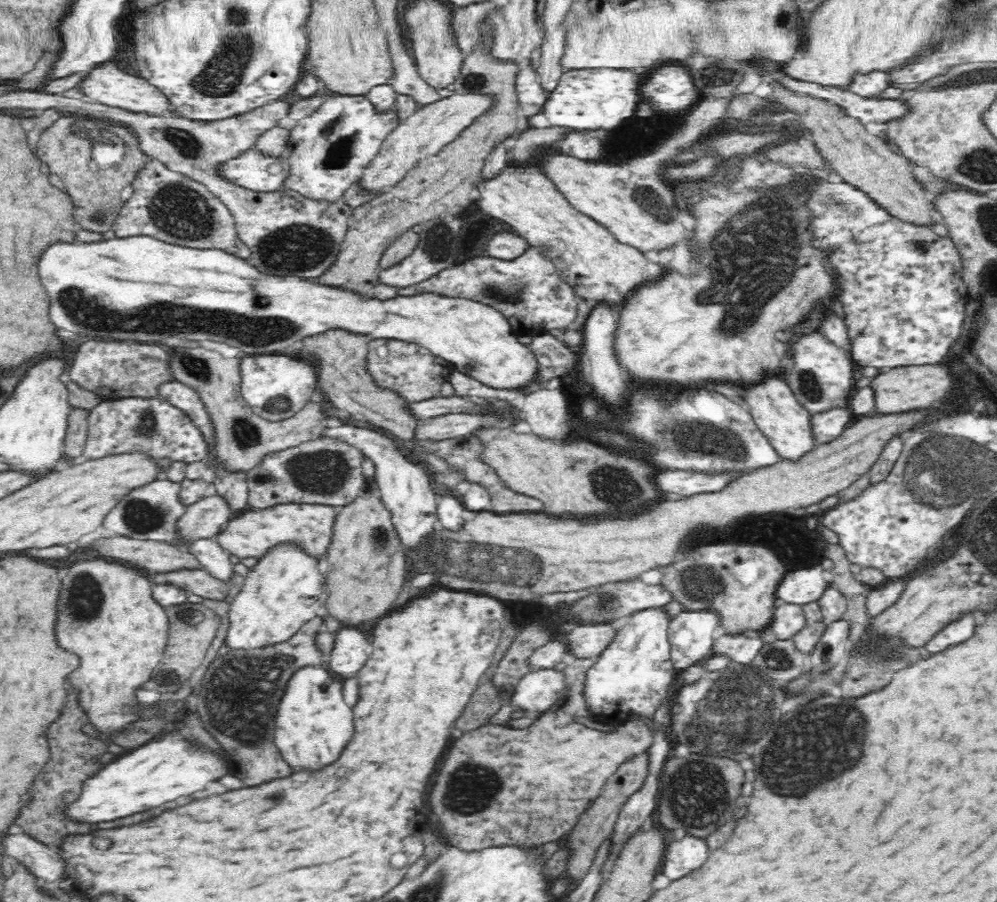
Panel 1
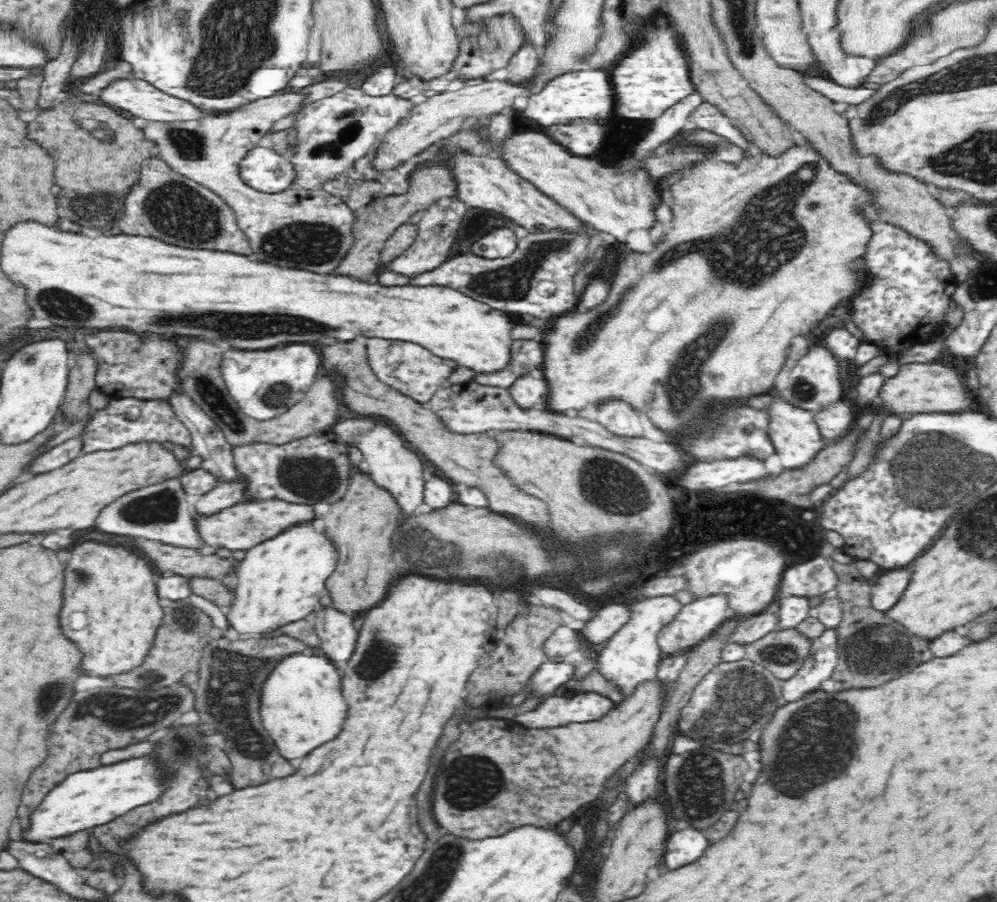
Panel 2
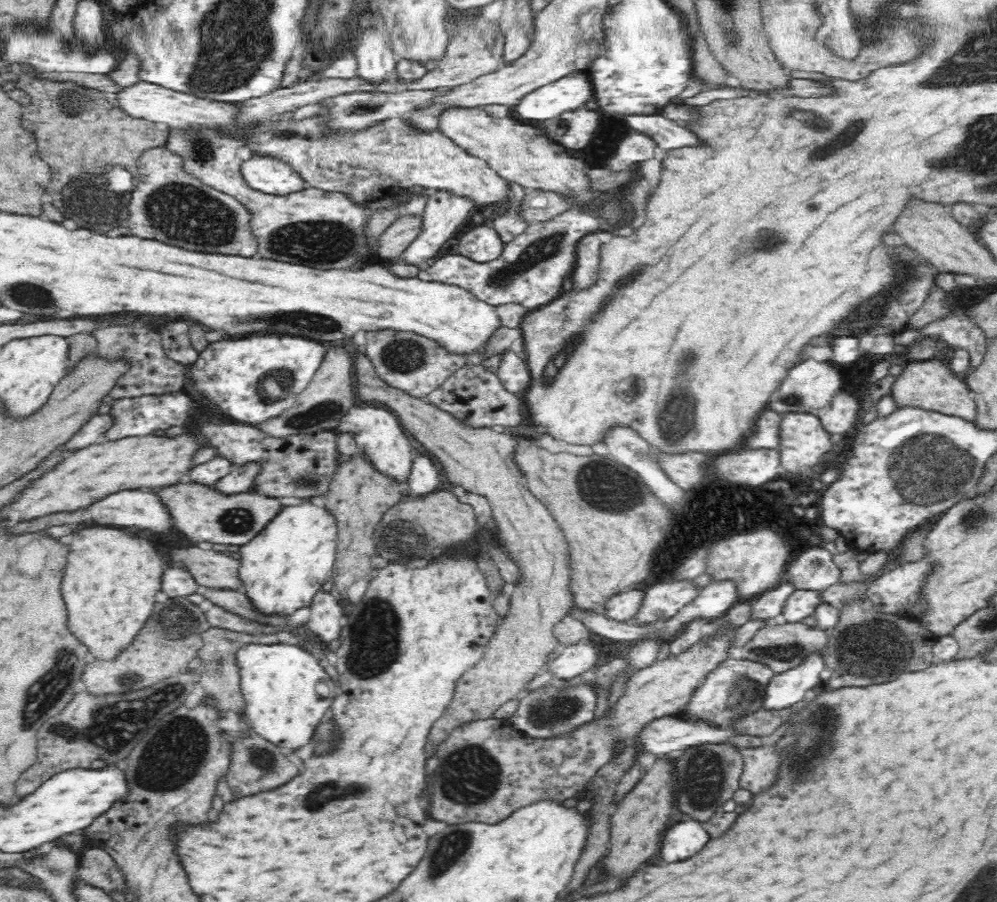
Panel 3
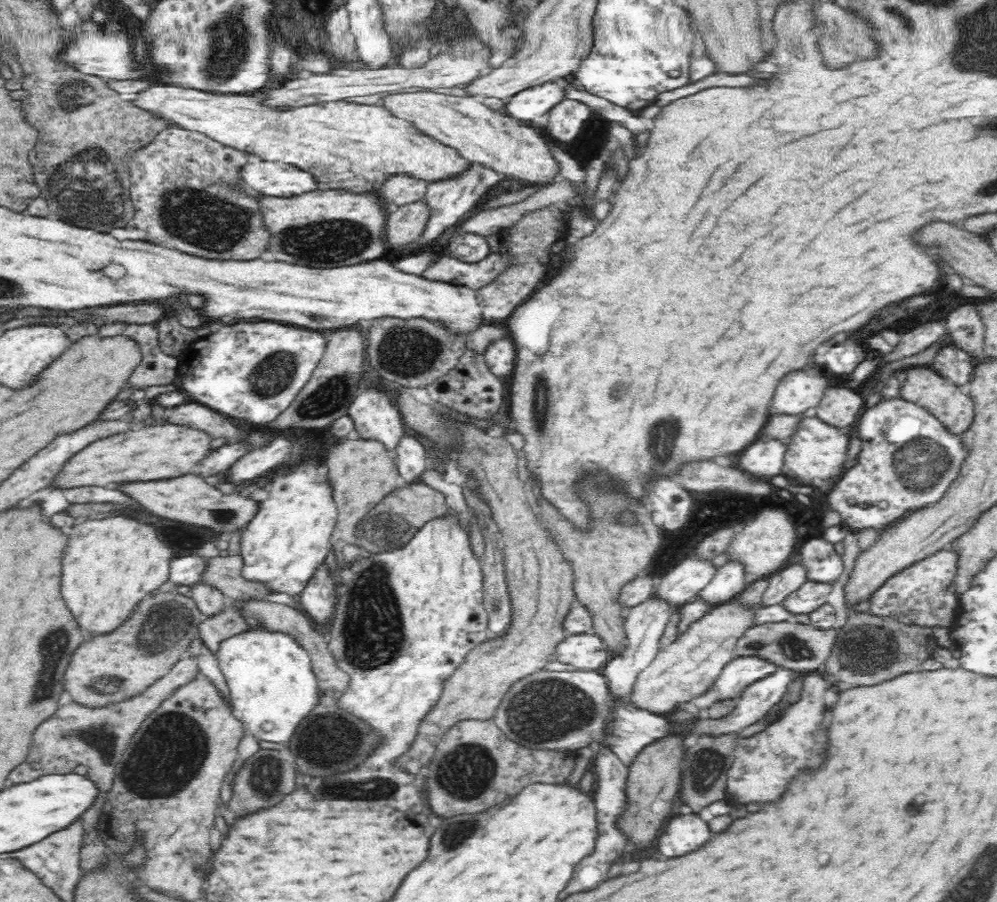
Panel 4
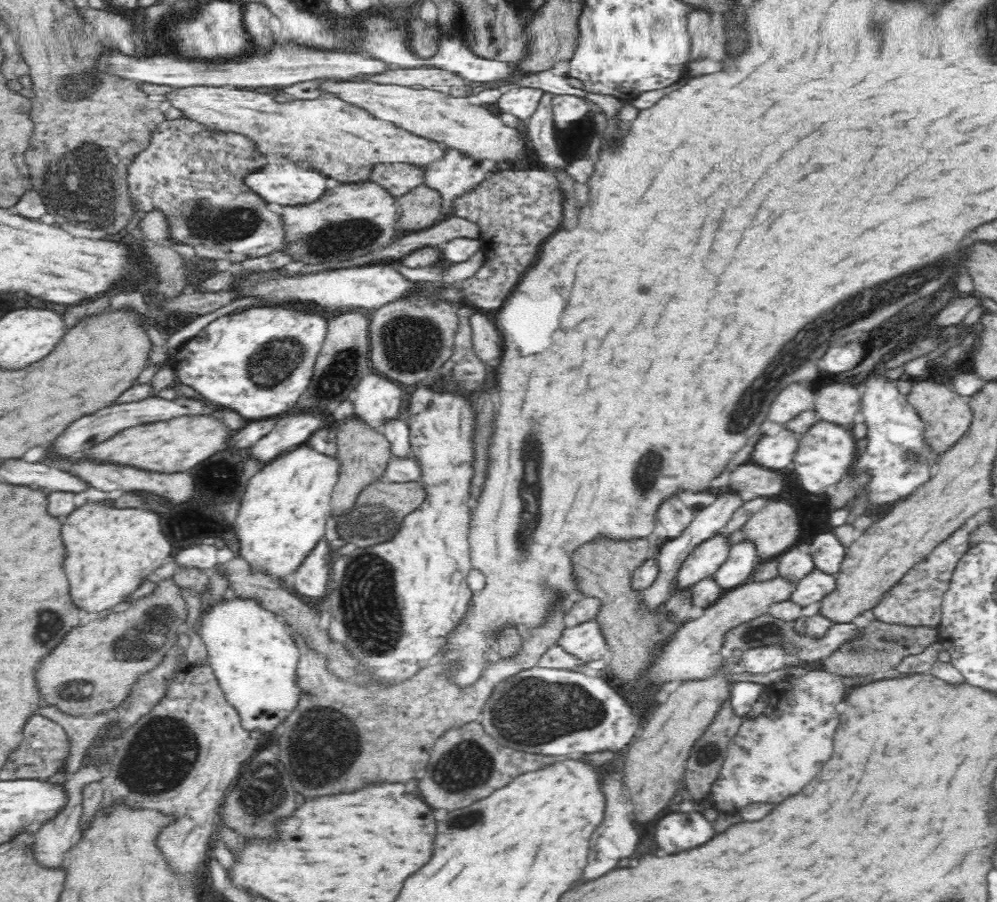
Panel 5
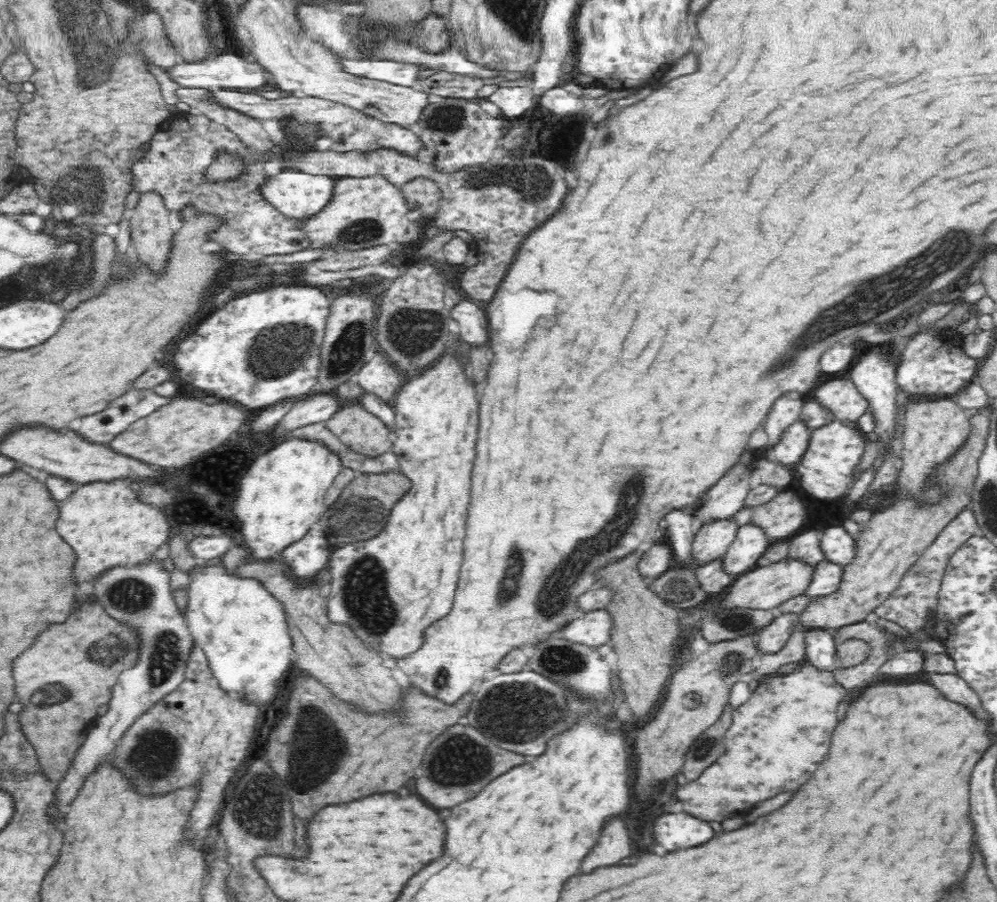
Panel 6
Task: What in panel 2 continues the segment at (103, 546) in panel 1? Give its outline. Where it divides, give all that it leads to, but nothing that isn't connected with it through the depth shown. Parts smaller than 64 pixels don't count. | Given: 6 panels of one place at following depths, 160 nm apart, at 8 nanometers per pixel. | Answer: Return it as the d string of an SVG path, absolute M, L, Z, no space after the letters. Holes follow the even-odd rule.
M134 538L132 542L142 550L160 572L182 575L183 577L200 577L222 579L224 574L232 570L232 562L226 558L198 549L177 547L152 539Z

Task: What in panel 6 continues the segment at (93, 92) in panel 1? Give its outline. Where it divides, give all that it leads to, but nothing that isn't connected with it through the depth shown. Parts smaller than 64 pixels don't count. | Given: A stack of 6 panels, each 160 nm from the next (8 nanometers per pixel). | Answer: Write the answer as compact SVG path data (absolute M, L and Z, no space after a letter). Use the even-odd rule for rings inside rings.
M212 90L212 97L220 101L222 105L234 107L246 115L254 118L288 118L296 117L302 122L320 123L322 136L328 136L334 142L330 148L336 152L348 151L369 151L378 147L392 147L398 151L407 152L416 156L423 148L422 140L416 136L411 129L399 124L387 123L370 115L364 114L361 110L350 108L349 106L324 100L318 97L308 97L303 95L291 95L279 99L271 100L260 96L258 93L245 92L244 90Z

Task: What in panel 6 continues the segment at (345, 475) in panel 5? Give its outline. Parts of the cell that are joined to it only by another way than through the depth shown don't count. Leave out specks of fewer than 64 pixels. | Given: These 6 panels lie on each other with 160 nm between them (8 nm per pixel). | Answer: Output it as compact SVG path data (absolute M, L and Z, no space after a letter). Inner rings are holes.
M358 401L340 406L324 425L346 446L371 458L388 452L394 441L388 425Z

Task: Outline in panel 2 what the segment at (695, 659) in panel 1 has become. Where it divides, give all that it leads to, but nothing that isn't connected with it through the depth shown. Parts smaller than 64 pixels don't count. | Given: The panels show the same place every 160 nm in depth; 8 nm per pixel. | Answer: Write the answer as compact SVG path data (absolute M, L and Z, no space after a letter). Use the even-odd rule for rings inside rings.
M722 593L695 599L691 603L684 605L677 614L677 617L666 626L663 626L662 630L659 630L657 634L659 648L662 653L666 653L669 656L687 654L704 639L710 637L723 622L734 618L734 612L730 610L728 599Z

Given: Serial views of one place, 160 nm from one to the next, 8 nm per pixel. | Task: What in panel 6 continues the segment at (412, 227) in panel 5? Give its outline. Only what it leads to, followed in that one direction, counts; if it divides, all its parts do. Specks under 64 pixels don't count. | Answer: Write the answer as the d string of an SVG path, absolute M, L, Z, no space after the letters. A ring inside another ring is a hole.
M424 176L410 179L400 188L409 200L409 208L420 220L427 223L438 212L441 189L432 179Z

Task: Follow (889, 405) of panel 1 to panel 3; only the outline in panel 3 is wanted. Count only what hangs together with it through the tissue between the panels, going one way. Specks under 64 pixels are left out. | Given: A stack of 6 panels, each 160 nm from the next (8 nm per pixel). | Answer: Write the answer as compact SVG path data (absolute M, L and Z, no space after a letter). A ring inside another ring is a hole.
M940 360L912 362L912 364L908 364L908 366L902 370L902 374L896 378L896 382L894 382L894 386L892 386L892 398L898 402L898 406L918 406L918 408L924 410L941 412L948 416L956 416L972 422L976 416L977 406L974 400L970 398L968 386L966 386L960 378L963 377L956 378L956 376L952 374L952 370L950 370L944 362L940 362Z

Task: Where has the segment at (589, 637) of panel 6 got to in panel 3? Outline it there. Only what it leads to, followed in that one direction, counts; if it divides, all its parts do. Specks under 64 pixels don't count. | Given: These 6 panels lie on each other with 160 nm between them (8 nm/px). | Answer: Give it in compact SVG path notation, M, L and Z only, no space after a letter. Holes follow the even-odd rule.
M588 642L588 644L568 645L568 648L556 656L556 660L549 660L549 664L544 668L554 677L554 681L568 681L590 670L598 660L598 649Z

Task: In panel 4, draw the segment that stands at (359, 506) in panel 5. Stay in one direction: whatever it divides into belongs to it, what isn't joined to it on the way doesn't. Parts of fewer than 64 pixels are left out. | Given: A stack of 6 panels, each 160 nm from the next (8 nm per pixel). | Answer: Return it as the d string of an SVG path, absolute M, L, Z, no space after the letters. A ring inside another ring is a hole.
M422 482L402 484L401 488L392 491L376 503L365 517L358 519L358 524L352 529L360 546L366 550L393 549L393 546L401 545L401 542L409 541L414 529L423 526L426 521L436 517L442 517L450 510L446 502L446 496L439 490Z

